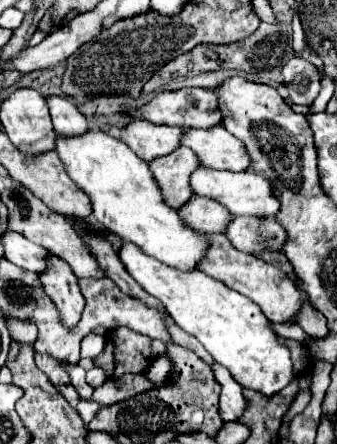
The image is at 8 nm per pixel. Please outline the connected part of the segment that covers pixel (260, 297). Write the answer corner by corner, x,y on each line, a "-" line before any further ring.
204,234
204,236
208,240
208,248
204,252
204,258
196,264
198,270
212,276
214,280
224,282
228,288
248,296
254,304
260,306
264,316
272,322
282,324
296,316
296,312
300,310
300,304
302,304
302,292
296,290
292,278
280,266
266,264
264,260
260,260
252,254
236,250
224,234

